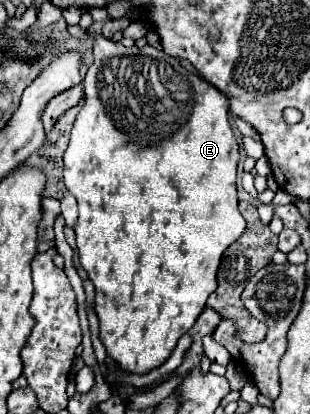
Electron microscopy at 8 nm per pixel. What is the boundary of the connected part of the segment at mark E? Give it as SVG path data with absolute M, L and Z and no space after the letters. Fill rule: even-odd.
M102 33L94 35L94 63L90 65L84 77L84 105L74 121L70 145L64 153L64 183L66 189L78 199L80 217L74 227L76 231L76 247L80 255L80 263L88 273L88 279L96 287L96 313L100 319L100 339L106 345L108 355L126 371L130 373L148 373L150 369L160 367L174 351L178 339L196 323L198 315L206 307L206 297L216 289L216 271L222 259L222 253L240 239L246 229L246 221L238 211L238 191L236 191L236 167L240 161L238 141L230 127L230 113L228 113L228 97L218 91L214 85L204 81L202 77L190 73L180 65L178 59L158 51L150 45L138 47L124 47L122 43L114 43L106 39ZM132 99L140 107L140 119L146 127L126 127L126 105L130 107Z

